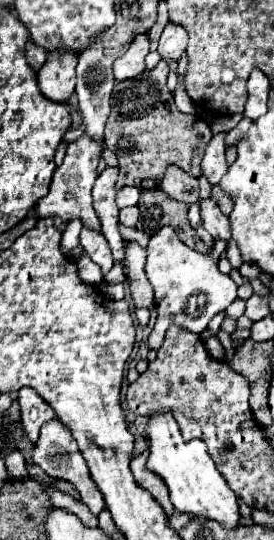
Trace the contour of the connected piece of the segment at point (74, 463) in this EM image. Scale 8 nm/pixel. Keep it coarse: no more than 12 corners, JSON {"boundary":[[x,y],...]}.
{"boundary":[[62,421],[42,425],[34,463],[70,481],[94,515],[106,507]]}

